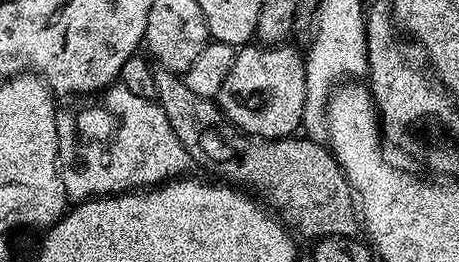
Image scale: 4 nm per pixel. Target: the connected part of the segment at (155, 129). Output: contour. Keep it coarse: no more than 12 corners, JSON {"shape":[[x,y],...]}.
{"shape":[[118,82],[59,134],[68,201],[192,171],[165,110]]}

